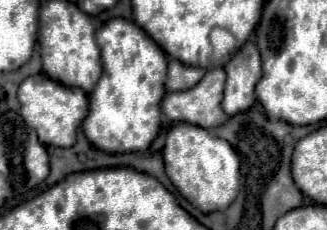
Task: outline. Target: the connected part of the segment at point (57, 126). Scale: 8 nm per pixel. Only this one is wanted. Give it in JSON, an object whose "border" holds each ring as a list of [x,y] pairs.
{"border":[[[41,72],[21,82],[17,98],[21,104],[21,118],[25,120],[27,126],[37,130],[41,144],[63,146],[63,148],[69,148],[75,144],[75,130],[87,116],[87,94],[81,88],[63,86]]]}

